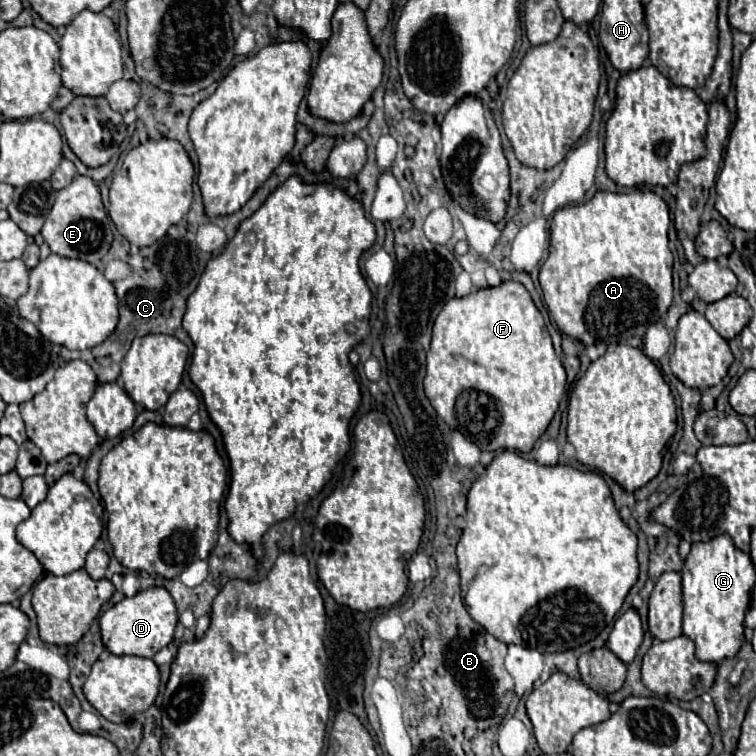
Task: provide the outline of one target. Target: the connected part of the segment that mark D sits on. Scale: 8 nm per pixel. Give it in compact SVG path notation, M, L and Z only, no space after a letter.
M161 586L139 590L133 598L123 598L115 606L107 608L99 618L99 626L103 644L107 646L109 652L117 656L131 654L131 656L153 658L163 646L167 646L173 640L177 626L175 602L171 594Z

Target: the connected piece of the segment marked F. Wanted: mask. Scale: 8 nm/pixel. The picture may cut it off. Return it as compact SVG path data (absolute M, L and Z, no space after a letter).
M507 280L501 282L495 288L479 288L463 298L451 298L439 312L439 316L435 318L433 324L433 340L431 340L431 348L427 352L427 376L425 376L425 394L429 398L429 402L435 406L437 414L455 430L459 430L463 436L469 436L481 450L517 450L517 452L529 452L537 438L547 430L549 422L553 420L553 414L557 412L559 400L565 392L565 384L567 384L567 376L565 376L565 368L561 364L561 360L557 358L553 344L551 344L551 336L545 328L545 320L541 316L541 312L537 310L537 306L531 300L531 294L527 292L527 288L515 280Z

